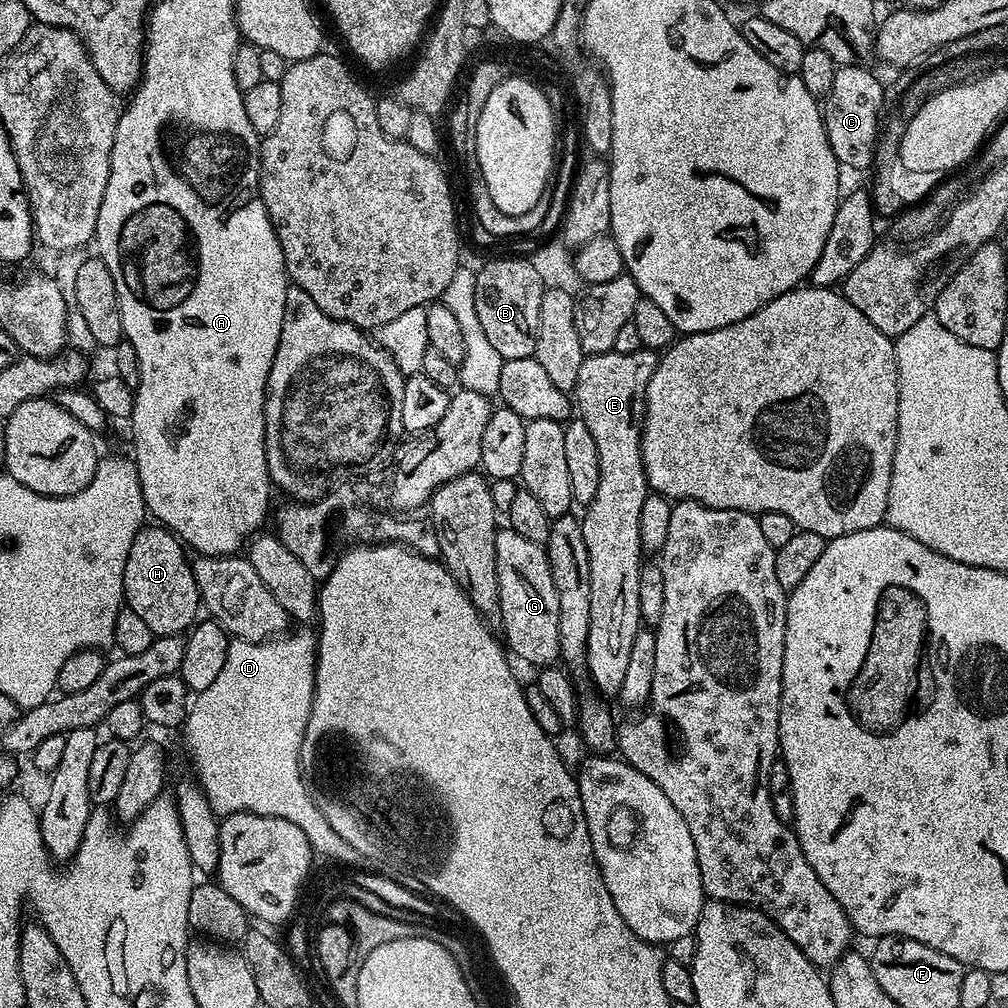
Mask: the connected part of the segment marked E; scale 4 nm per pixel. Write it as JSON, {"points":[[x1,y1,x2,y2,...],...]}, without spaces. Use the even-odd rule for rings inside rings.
{"points":[[643,346,634,354,610,351,585,356,574,389,574,408,578,419,586,422,594,443,598,445,598,490,583,509,580,525,582,538,586,538,586,554,590,557,590,636,586,676,592,679,593,686,597,688,593,689,604,698,615,697,619,693,622,678,626,678,630,646,634,646,634,638,642,628,638,610,638,574,642,563,638,517,642,515,642,502,646,502,650,489,642,462,640,430,644,423,646,386,654,374,657,359,655,351]]}

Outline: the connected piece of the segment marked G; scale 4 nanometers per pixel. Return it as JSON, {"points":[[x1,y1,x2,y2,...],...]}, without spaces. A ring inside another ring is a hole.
{"points":[[504,526,496,533,494,554,498,594,501,596,502,636,505,636,507,651,517,661,525,660,539,666,555,665,560,660,558,590,554,590,547,551,541,545,522,538,522,534,513,528]]}

